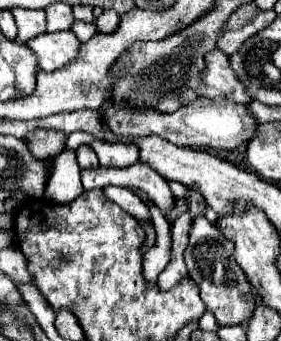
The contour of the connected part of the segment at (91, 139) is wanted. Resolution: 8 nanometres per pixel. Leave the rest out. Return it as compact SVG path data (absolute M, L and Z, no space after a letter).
M83 131L71 133L67 139L67 147L77 149L81 145L90 146L95 151L100 165L105 167L124 168L139 161L139 147L131 147L129 143L109 143L95 135L83 135Z

